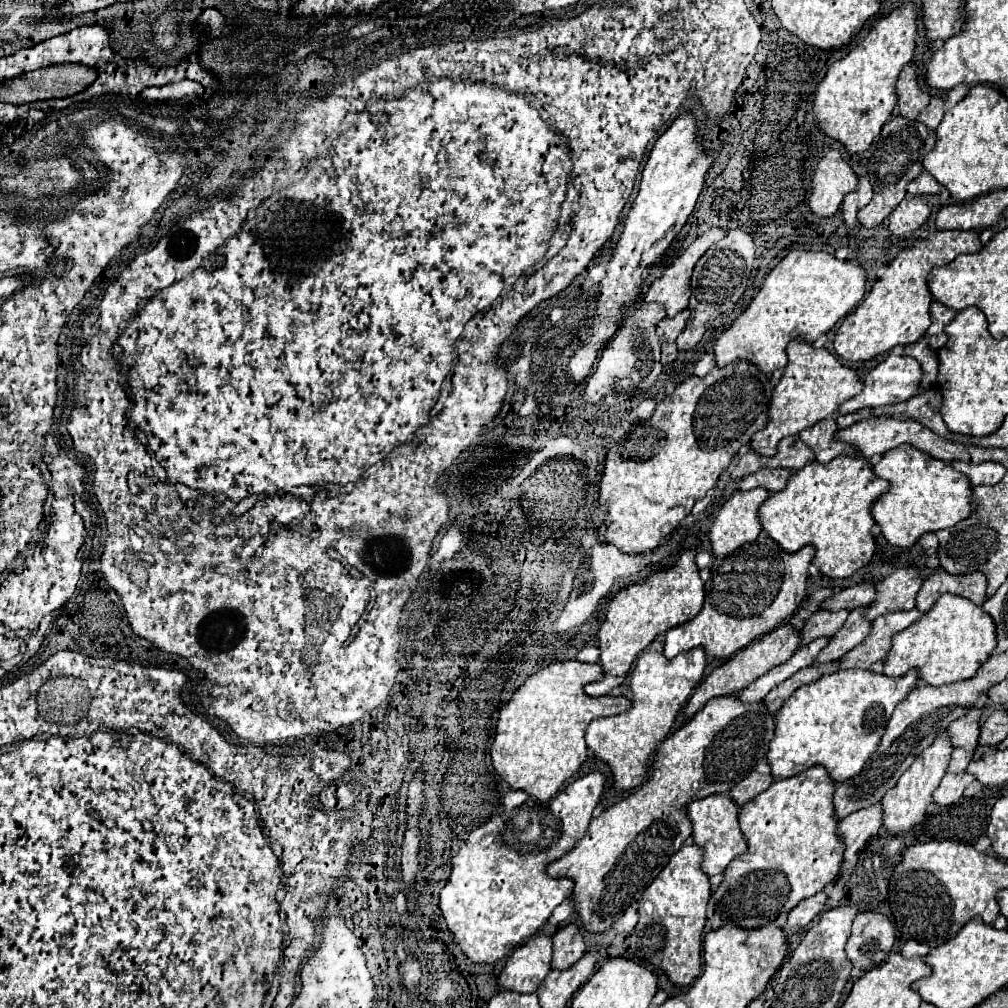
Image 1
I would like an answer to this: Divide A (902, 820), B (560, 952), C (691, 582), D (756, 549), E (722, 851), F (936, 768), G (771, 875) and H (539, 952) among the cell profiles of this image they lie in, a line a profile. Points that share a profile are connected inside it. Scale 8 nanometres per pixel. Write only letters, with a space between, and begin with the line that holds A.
A F
B
C
D
E
G
H

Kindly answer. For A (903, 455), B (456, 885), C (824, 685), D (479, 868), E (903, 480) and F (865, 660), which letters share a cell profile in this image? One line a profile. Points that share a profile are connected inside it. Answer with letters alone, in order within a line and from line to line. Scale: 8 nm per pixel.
A E
B D
C
F

